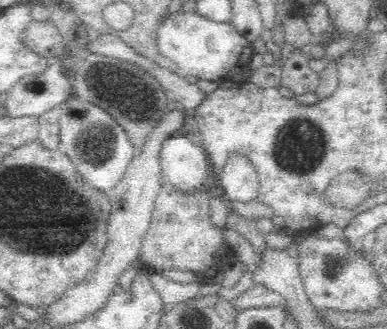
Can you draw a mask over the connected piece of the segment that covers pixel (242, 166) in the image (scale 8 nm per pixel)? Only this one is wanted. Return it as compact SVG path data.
M232 154L222 168L222 174L216 176L216 180L224 188L226 200L234 200L234 202L258 200L260 184L256 170L252 162L242 154Z

